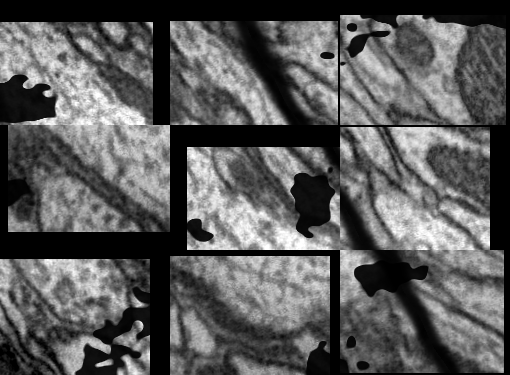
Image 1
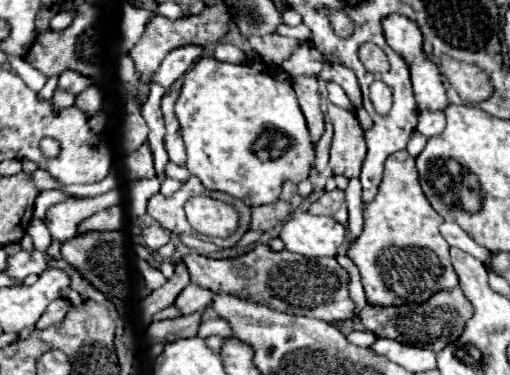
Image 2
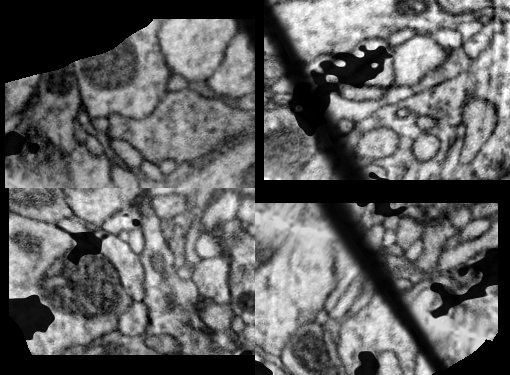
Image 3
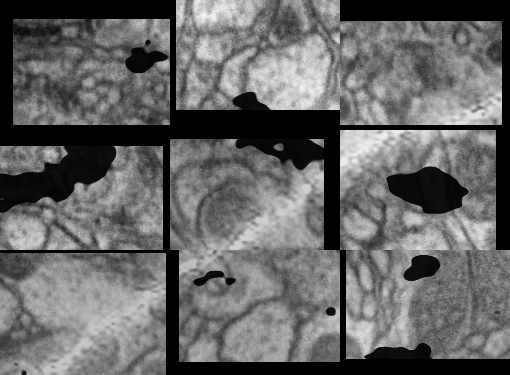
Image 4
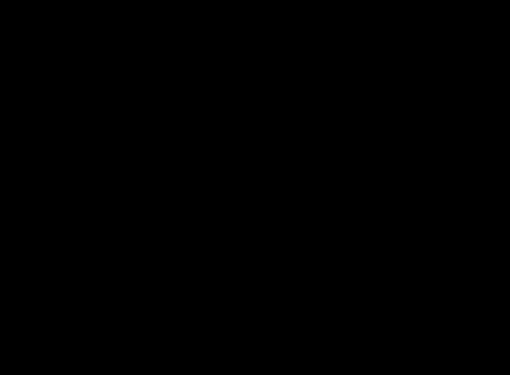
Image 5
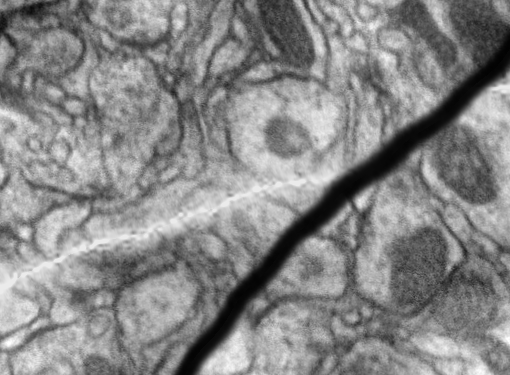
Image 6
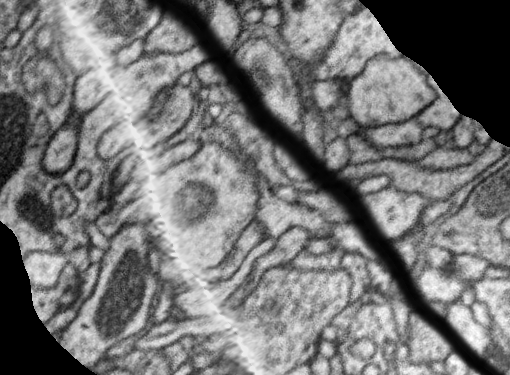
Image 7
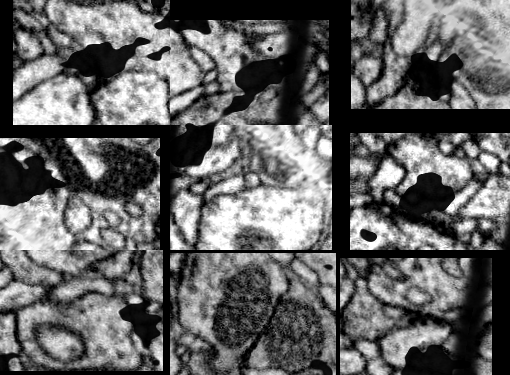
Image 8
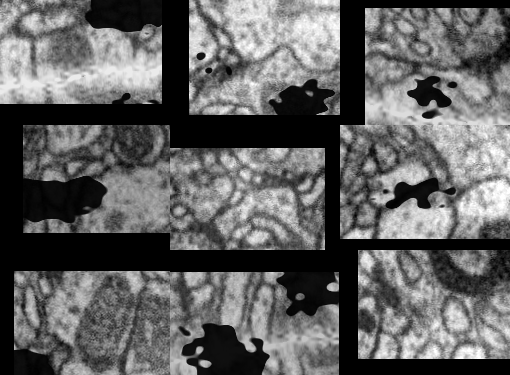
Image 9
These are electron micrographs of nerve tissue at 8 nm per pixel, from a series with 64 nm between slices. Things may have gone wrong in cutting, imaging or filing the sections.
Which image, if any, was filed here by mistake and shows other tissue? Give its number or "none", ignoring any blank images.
1

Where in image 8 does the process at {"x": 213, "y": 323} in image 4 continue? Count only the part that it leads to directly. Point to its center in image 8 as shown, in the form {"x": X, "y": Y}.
{"x": 307, "y": 124}

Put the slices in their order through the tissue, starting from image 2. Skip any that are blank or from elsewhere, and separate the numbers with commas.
2, 7, 6, 8, 9, 3, 4

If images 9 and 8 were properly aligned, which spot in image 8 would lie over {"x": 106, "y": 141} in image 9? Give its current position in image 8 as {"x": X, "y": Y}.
{"x": 246, "y": 162}

